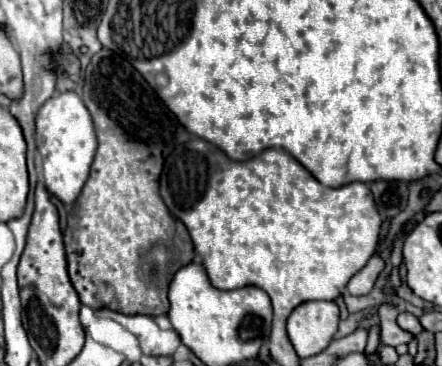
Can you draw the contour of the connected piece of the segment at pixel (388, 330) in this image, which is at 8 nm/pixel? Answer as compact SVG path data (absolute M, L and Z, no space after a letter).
M386 315L382 317L382 323L380 323L380 345L400 345L400 343L410 343L414 339L412 333L400 329L394 321L394 317Z

